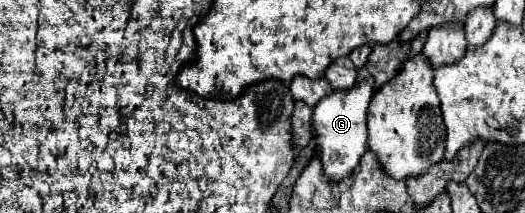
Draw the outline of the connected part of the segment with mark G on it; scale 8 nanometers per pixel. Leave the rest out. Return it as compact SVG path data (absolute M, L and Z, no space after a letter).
M368 76L362 82L356 82L348 92L332 92L324 96L312 116L312 126L316 134L316 150L320 152L320 160L324 166L324 174L330 180L342 180L346 178L358 164L360 156L366 152L366 114L368 104L374 94L374 78Z

